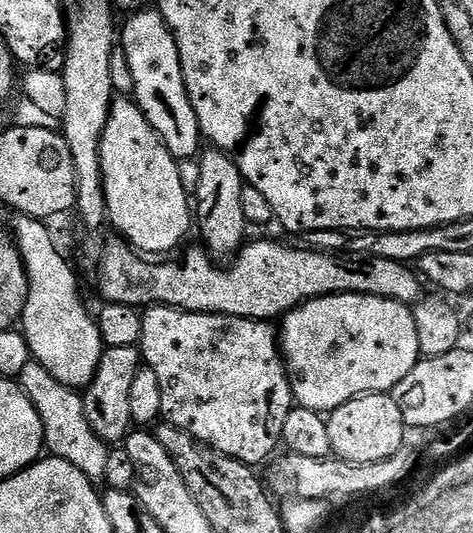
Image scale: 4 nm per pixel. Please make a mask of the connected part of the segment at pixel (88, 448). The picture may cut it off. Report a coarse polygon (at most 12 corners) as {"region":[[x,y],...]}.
{"region":[[36,360],[18,382],[44,427],[45,450],[95,485],[109,446],[82,397]]}

